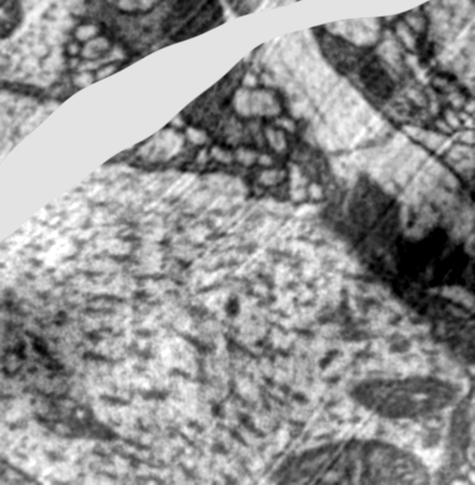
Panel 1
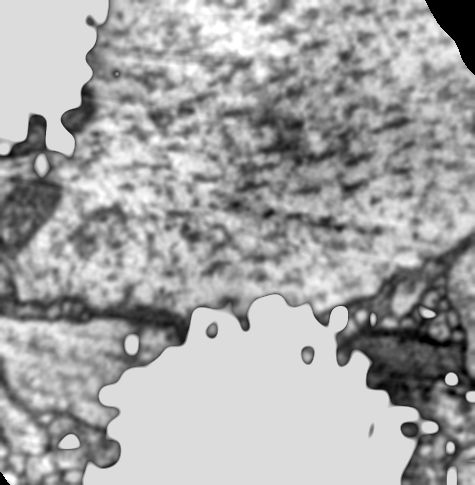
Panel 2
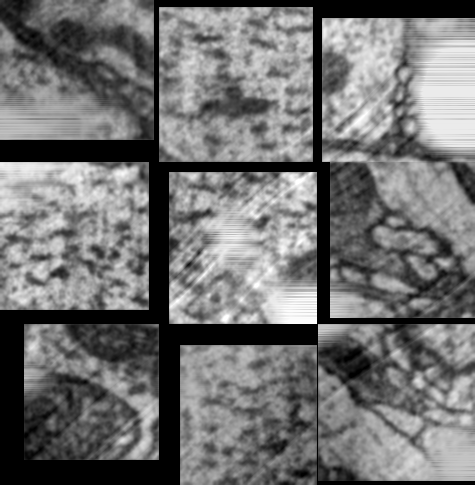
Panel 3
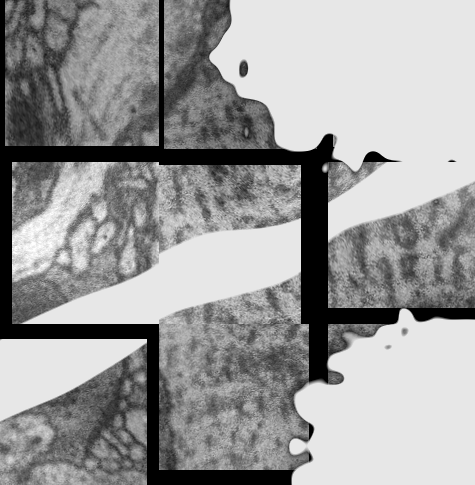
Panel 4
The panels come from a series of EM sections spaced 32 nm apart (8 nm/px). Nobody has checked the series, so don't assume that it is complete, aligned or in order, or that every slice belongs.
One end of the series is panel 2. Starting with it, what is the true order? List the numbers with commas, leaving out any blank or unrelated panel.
2, 4, 3, 1

